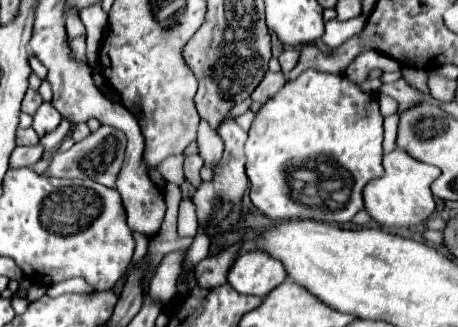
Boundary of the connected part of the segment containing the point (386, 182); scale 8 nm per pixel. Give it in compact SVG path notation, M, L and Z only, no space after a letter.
M401 147L383 155L383 169L385 169L385 173L379 179L373 179L363 187L365 211L381 225L411 227L411 225L425 223L427 217L435 209L433 193L429 187L439 177L441 171L433 165L427 165L427 163L413 159Z

